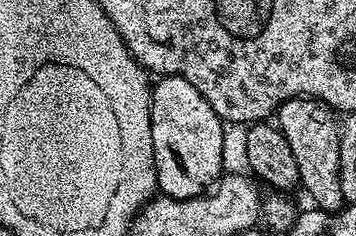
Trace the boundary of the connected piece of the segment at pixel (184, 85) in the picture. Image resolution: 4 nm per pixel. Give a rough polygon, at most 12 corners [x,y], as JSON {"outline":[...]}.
{"outline":[[186,82],[152,85],[157,189],[205,195],[225,171],[226,125]]}

